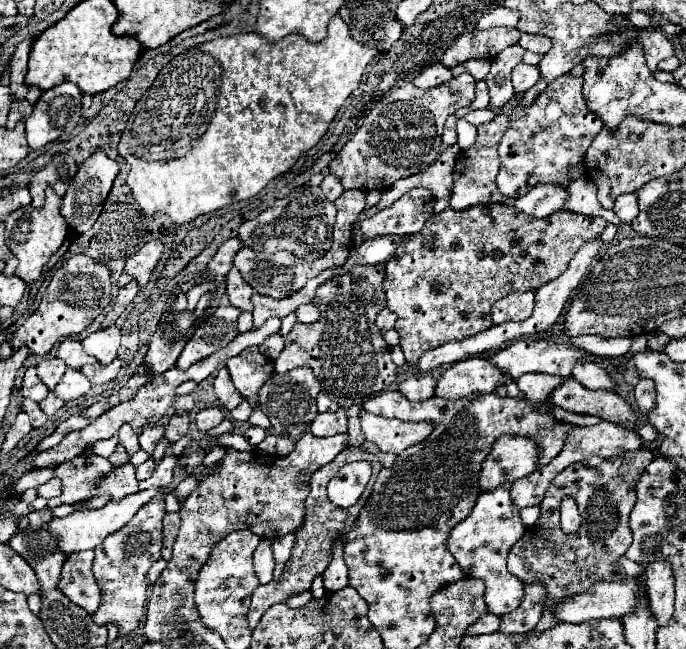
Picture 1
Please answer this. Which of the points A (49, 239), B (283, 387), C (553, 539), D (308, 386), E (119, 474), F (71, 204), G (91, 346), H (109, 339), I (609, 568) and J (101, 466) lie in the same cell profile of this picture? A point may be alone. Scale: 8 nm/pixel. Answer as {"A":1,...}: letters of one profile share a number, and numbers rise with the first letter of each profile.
{"A":1,"B":2,"C":3,"D":2,"E":4,"F":5,"G":6,"H":6,"I":3,"J":7}

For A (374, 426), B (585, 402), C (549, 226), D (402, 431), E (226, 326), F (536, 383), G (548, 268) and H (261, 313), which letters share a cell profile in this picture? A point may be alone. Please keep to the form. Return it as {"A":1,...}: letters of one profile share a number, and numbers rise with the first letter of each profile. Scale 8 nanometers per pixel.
{"A":1,"B":2,"C":3,"D":1,"E":4,"F":5,"G":3,"H":6}

